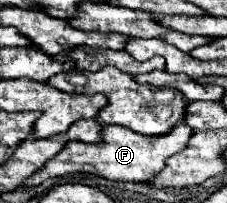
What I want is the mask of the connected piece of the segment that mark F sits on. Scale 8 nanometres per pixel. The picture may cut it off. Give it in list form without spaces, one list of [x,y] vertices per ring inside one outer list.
[[[181,122],[173,126],[167,134],[161,136],[145,136],[137,134],[125,126],[103,126],[103,142],[101,144],[83,144],[83,142],[69,142],[65,150],[61,150],[55,158],[51,158],[43,170],[33,174],[27,186],[37,186],[47,178],[73,174],[73,172],[89,172],[97,174],[109,180],[121,180],[121,182],[149,182],[153,180],[163,168],[169,156],[185,150],[193,130]]]

